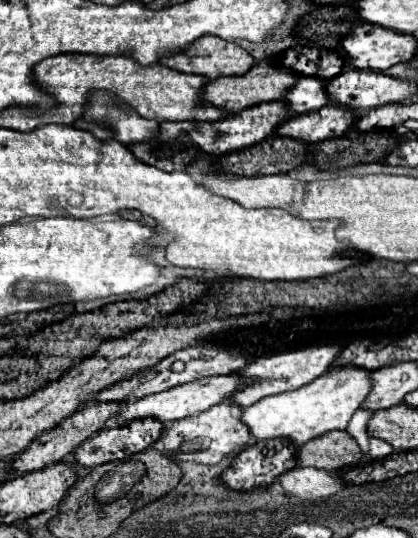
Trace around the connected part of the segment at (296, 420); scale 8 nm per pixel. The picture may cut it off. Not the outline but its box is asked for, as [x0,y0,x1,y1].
[242,366,372,446]

